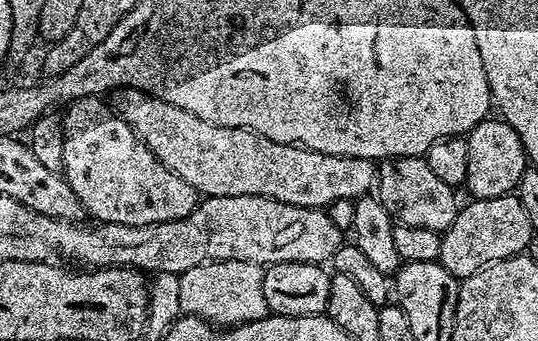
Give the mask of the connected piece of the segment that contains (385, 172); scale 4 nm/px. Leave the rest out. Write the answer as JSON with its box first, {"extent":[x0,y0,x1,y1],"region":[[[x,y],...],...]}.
{"extent":[377,155,460,232],"region":[[[414,155],[400,159],[384,159],[377,167],[377,197],[385,205],[396,224],[417,225],[417,229],[444,232],[453,225],[460,204],[455,203],[456,192],[440,181],[426,158]]]}

